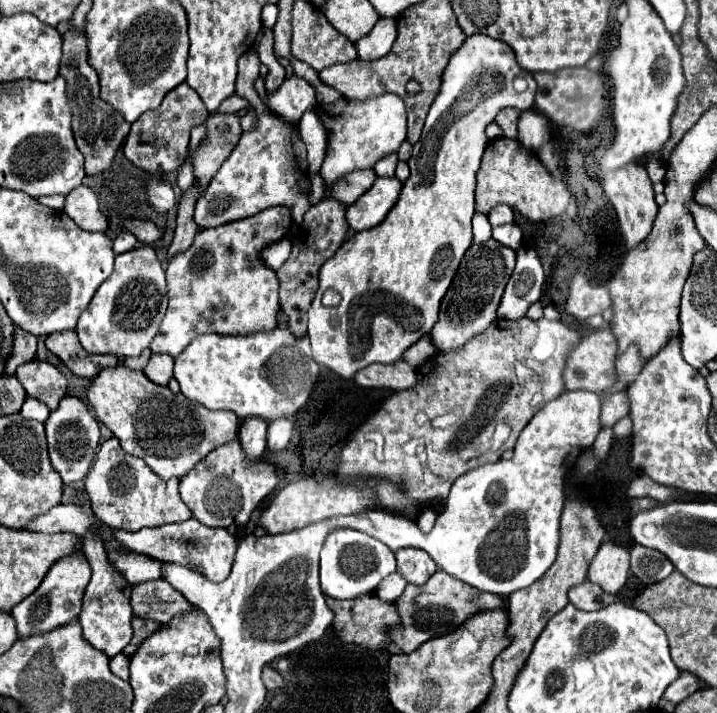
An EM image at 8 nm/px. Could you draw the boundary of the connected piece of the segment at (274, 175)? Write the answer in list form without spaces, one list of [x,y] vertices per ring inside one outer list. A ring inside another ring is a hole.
[[[247,50],[239,58],[237,94],[245,98],[255,110],[255,126],[241,134],[231,156],[221,164],[213,176],[205,194],[197,200],[193,220],[201,228],[215,228],[233,220],[253,216],[271,206],[287,206],[297,224],[301,224],[303,214],[311,208],[309,198],[299,188],[299,180],[309,178],[307,170],[307,148],[299,136],[299,126],[269,112],[263,100],[255,92],[255,78],[259,78],[259,56],[257,50]]]

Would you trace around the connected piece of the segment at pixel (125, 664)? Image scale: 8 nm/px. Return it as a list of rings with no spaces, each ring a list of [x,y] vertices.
[[[125,654],[111,658],[111,672],[123,680],[129,680],[129,658]]]

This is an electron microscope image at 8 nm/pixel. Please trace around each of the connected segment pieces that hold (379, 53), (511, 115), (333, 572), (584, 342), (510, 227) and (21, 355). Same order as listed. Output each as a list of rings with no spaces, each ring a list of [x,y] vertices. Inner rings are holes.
[[[381,18],[379,24],[375,24],[375,28],[371,30],[371,34],[355,42],[355,48],[361,60],[377,60],[391,50],[395,38],[397,38],[395,18]]]
[[[503,108],[495,116],[495,122],[501,126],[501,130],[503,130],[503,134],[507,138],[515,138],[517,136],[517,118],[519,118],[519,114],[521,112],[517,108]]]
[[[339,530],[321,550],[321,590],[335,600],[355,600],[373,594],[383,578],[395,572],[395,554],[377,538],[355,530]]]
[[[593,330],[581,338],[581,342],[569,352],[563,382],[565,390],[589,390],[589,392],[603,392],[611,388],[617,380],[615,376],[615,354],[617,354],[617,340],[609,330]]]
[[[501,224],[493,228],[493,238],[503,246],[517,250],[517,246],[521,246],[521,228],[517,224]]]
[[[15,328],[13,332],[13,346],[11,346],[11,354],[5,360],[5,376],[13,376],[15,368],[31,362],[35,358],[35,350],[37,350],[37,338],[21,328]]]

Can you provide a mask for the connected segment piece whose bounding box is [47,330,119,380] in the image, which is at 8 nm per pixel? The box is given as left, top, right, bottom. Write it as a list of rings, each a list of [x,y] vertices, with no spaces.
[[[75,330],[55,332],[47,336],[47,348],[75,374],[81,378],[95,378],[99,368],[117,366],[119,358],[111,354],[89,354],[77,338]]]

